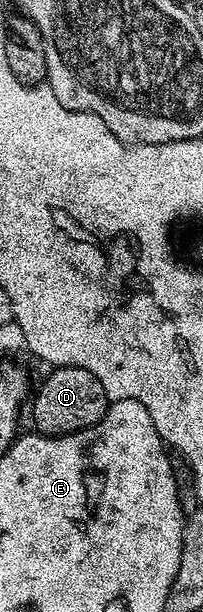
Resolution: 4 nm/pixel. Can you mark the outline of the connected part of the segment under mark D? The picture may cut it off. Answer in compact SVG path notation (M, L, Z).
M59 366L49 371L50 375L42 382L42 387L33 395L34 426L33 429L48 438L59 438L65 434L75 434L97 424L106 415L106 409L112 399L104 392L104 384L84 372L84 368Z

